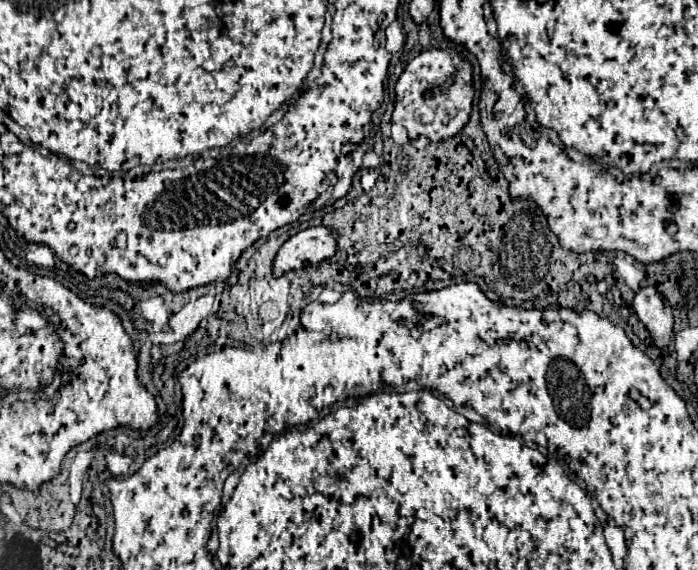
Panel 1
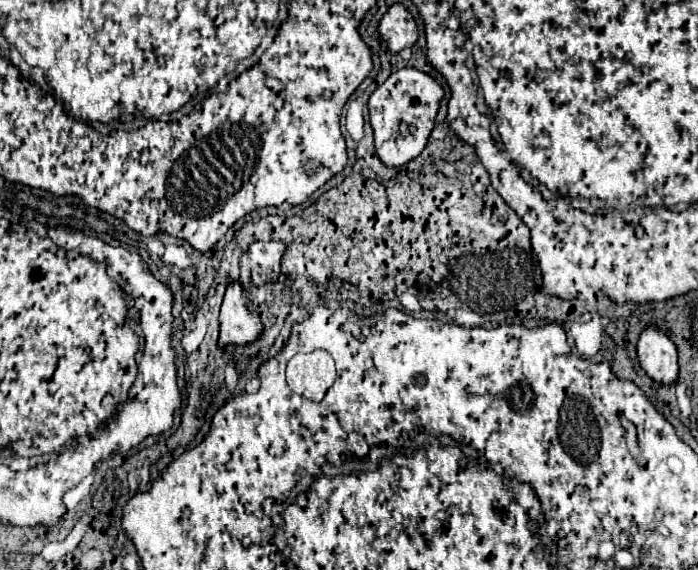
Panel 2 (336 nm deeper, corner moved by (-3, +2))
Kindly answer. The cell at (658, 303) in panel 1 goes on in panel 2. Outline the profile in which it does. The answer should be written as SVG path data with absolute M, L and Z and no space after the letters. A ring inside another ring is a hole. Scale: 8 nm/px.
M646 326L638 338L642 370L656 382L670 384L678 376L678 352L674 342L656 326Z

